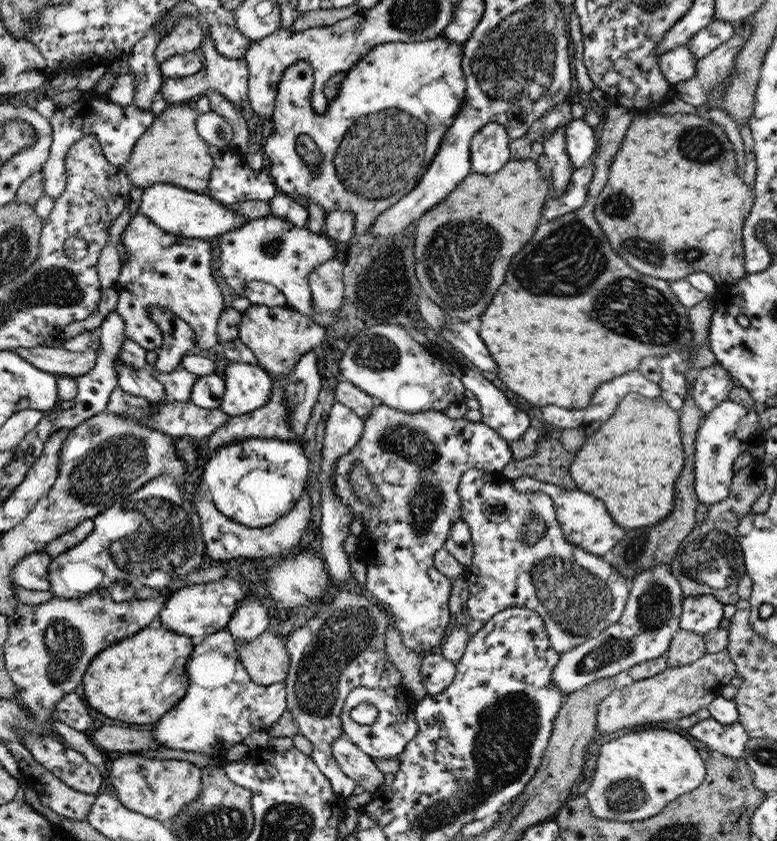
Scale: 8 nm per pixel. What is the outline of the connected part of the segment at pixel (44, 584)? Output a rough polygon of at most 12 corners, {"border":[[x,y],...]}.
{"border":[[46,552],[22,558],[12,581],[28,590],[50,589]]}

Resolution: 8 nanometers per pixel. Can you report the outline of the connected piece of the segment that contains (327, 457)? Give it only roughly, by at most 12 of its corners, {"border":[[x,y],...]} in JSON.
{"border":[[336,402],[328,414],[322,466],[356,447],[365,420]]}

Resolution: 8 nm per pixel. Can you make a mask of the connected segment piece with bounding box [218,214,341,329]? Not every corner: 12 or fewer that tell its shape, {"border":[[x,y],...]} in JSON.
{"border":[[272,214],[218,238],[219,272],[234,296],[274,285],[322,328],[308,273],[341,255],[325,233]]}

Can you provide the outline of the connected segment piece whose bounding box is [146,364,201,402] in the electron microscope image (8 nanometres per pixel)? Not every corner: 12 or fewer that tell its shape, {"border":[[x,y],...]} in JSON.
{"border":[[181,368],[158,373],[146,369],[165,387],[172,401],[189,402],[201,378]]}

